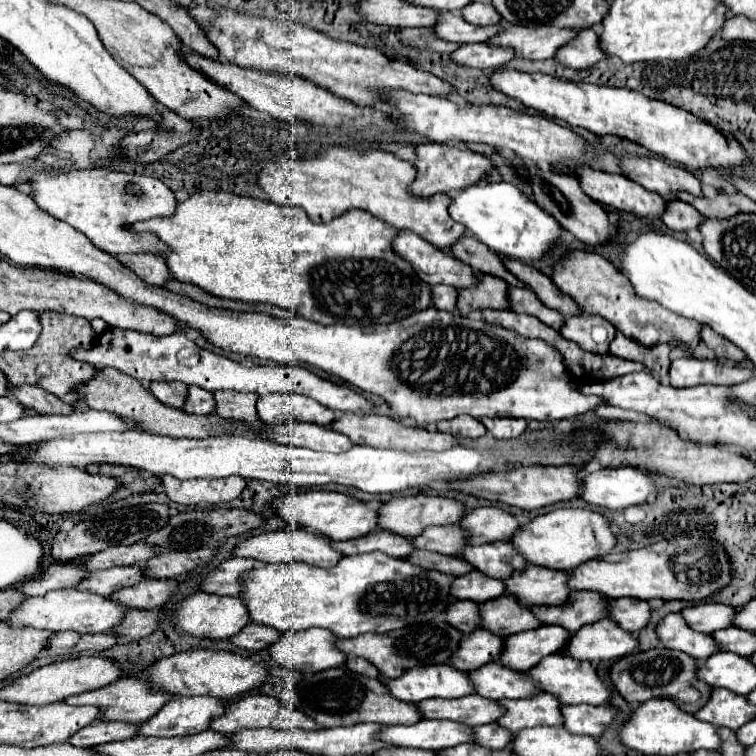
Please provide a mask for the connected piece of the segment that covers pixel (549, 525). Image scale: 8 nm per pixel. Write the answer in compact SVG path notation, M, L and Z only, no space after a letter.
M558 508L522 526L520 536L516 536L512 544L530 558L530 564L548 566L554 570L574 570L588 560L610 554L616 546L616 540L618 538L612 532L610 520L600 512L586 508Z

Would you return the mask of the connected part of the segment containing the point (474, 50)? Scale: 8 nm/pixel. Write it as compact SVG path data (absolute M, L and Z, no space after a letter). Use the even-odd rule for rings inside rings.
M486 42L484 44L462 44L456 52L452 52L452 58L470 68L496 70L508 64L512 58L516 58L516 52L512 48L492 46Z

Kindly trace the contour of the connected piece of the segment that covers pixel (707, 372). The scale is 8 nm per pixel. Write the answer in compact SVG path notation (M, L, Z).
M678 358L670 366L670 384L674 388L692 388L700 384L740 384L752 376L752 368L724 366L716 360Z

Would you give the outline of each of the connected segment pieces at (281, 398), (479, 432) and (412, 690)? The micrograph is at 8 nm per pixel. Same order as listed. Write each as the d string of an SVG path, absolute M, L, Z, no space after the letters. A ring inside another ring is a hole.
M264 394L258 398L256 410L264 424L282 424L288 420L300 420L328 426L328 422L334 420L332 410L300 394Z
M456 416L452 420L438 422L438 430L458 438L480 438L486 434L484 424L472 416Z
M450 664L418 666L416 670L408 670L404 678L380 680L388 686L392 696L412 704L428 698L462 698L474 694L474 684L468 672L462 672Z

